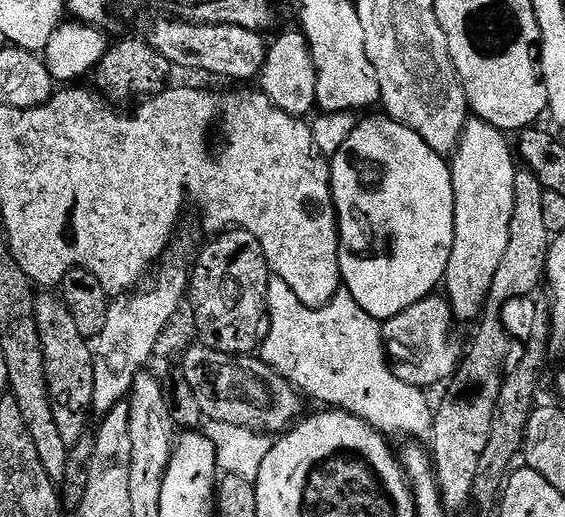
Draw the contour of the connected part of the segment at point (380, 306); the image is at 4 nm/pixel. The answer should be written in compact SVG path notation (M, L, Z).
M389 117L381 118L359 121L329 164L330 188L338 210L342 287L356 297L356 305L364 313L385 321L435 294L445 280L454 240L454 190L450 164L443 156L437 155L412 129Z

